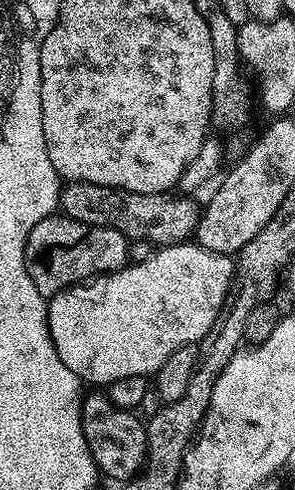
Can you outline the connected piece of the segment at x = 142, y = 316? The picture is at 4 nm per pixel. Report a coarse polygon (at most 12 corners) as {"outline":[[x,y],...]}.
{"outline":[[157,248],[48,301],[58,359],[107,387],[217,328],[229,254]]}

